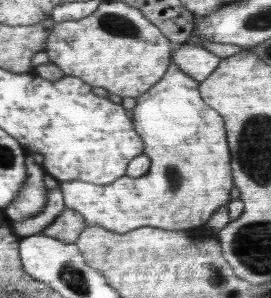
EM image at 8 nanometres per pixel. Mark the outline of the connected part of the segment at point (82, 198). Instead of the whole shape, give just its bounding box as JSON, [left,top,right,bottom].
[59,61,233,233]

